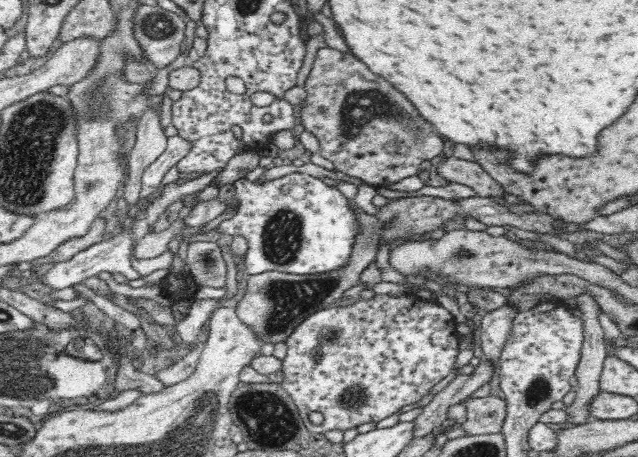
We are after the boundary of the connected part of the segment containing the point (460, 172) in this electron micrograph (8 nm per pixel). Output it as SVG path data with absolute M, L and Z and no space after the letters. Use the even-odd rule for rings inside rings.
M449 156L438 163L437 173L448 182L467 185L479 196L503 195L503 188L477 162Z

